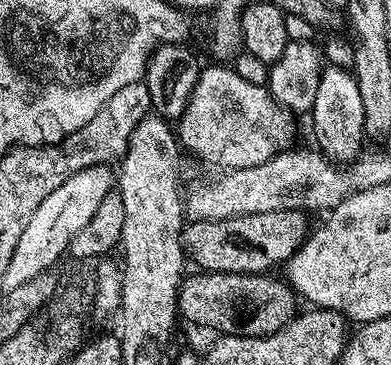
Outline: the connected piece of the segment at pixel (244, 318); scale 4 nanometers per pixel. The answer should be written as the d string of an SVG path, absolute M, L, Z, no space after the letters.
M213 272L211 274L185 275L180 285L180 297L176 306L181 317L200 328L213 328L216 334L225 336L269 336L282 331L298 314L298 297L283 279L271 280L268 274L249 274L246 272Z

